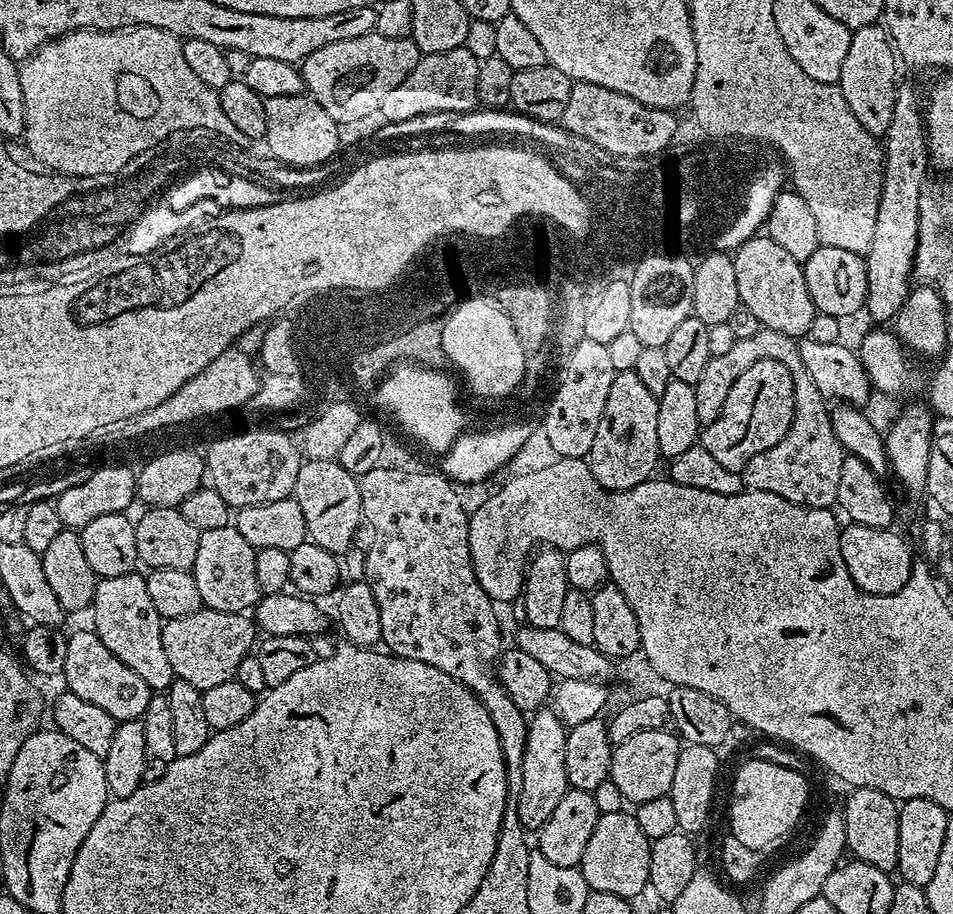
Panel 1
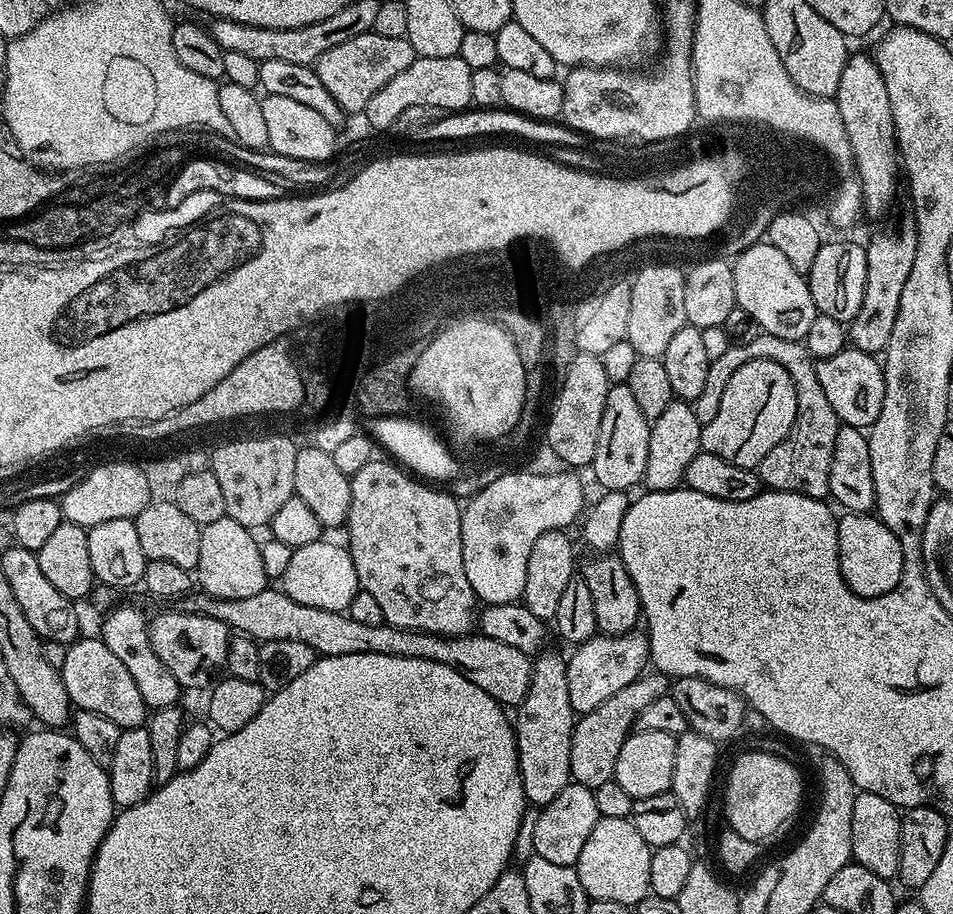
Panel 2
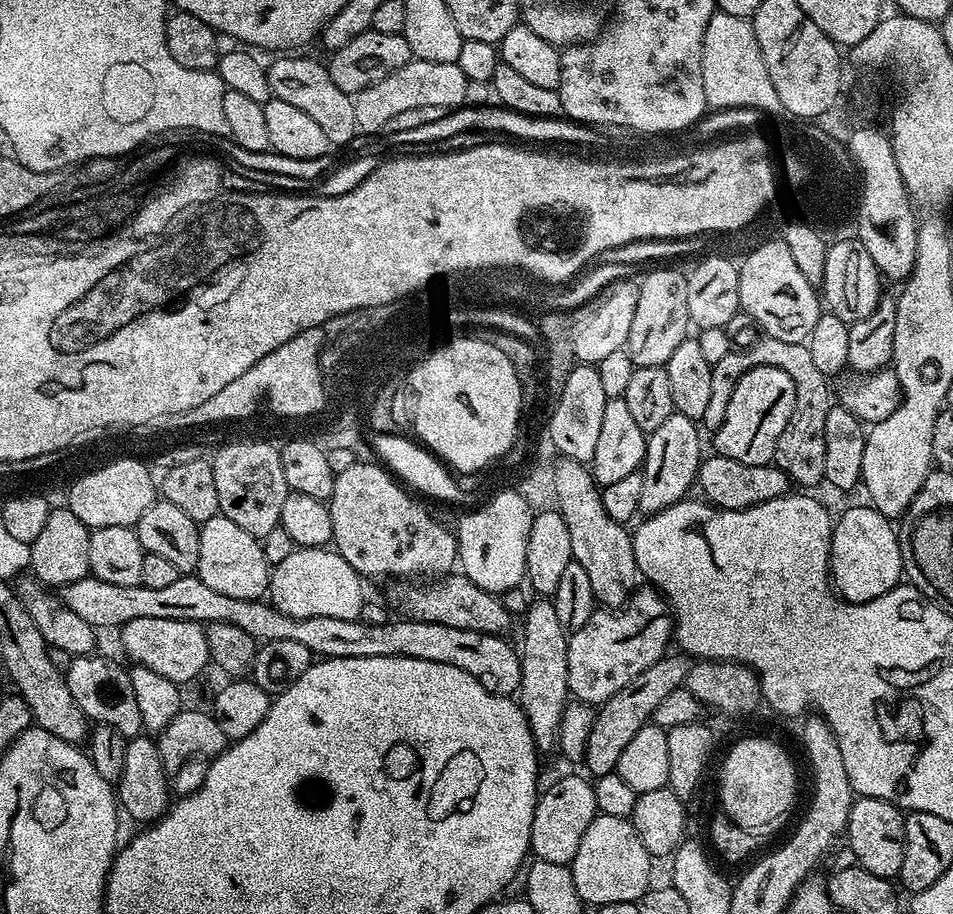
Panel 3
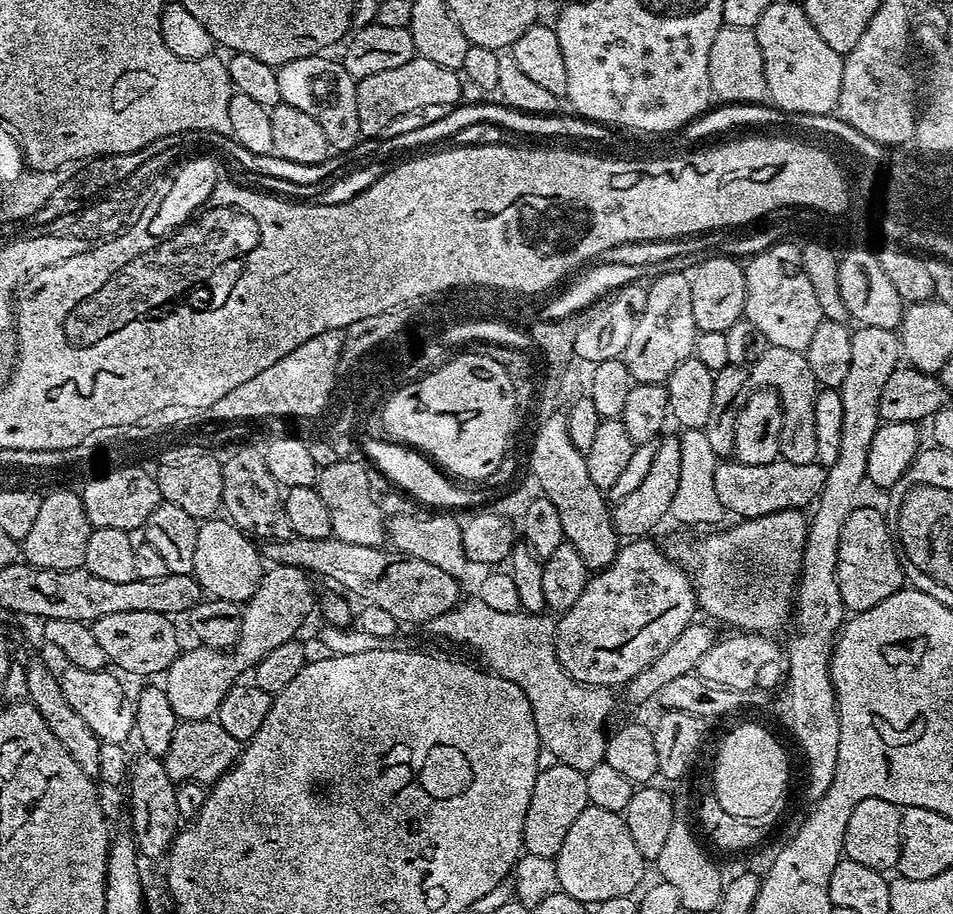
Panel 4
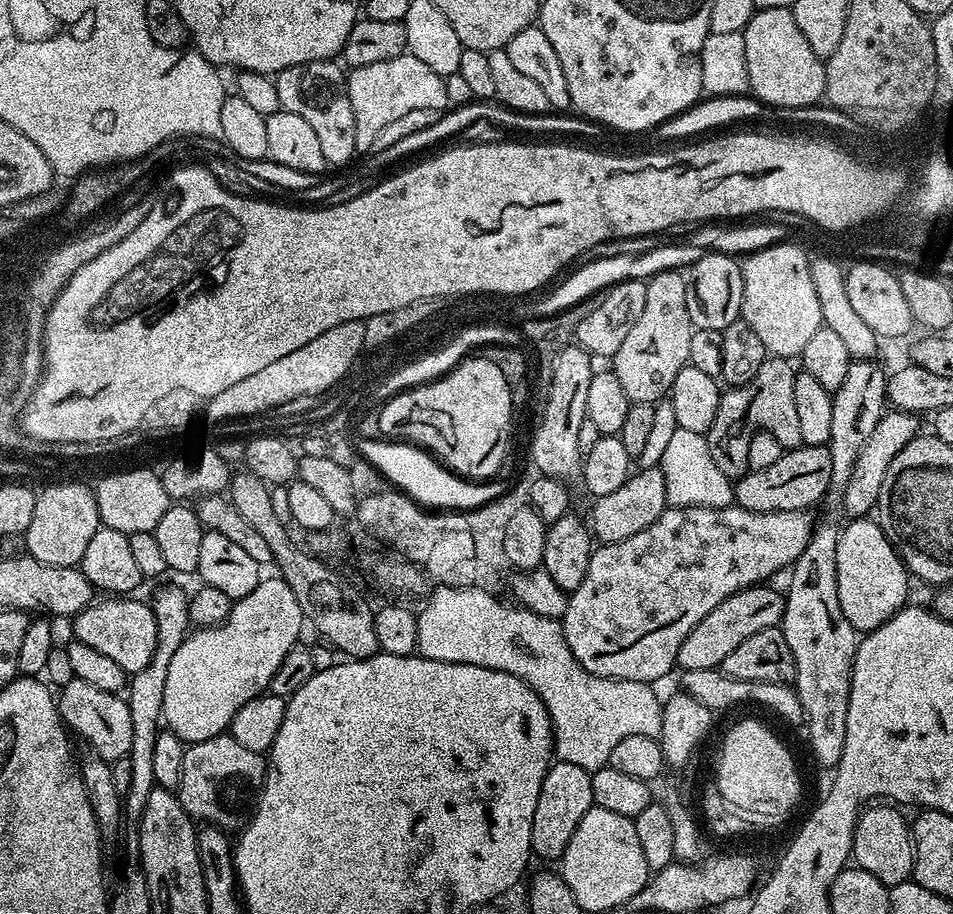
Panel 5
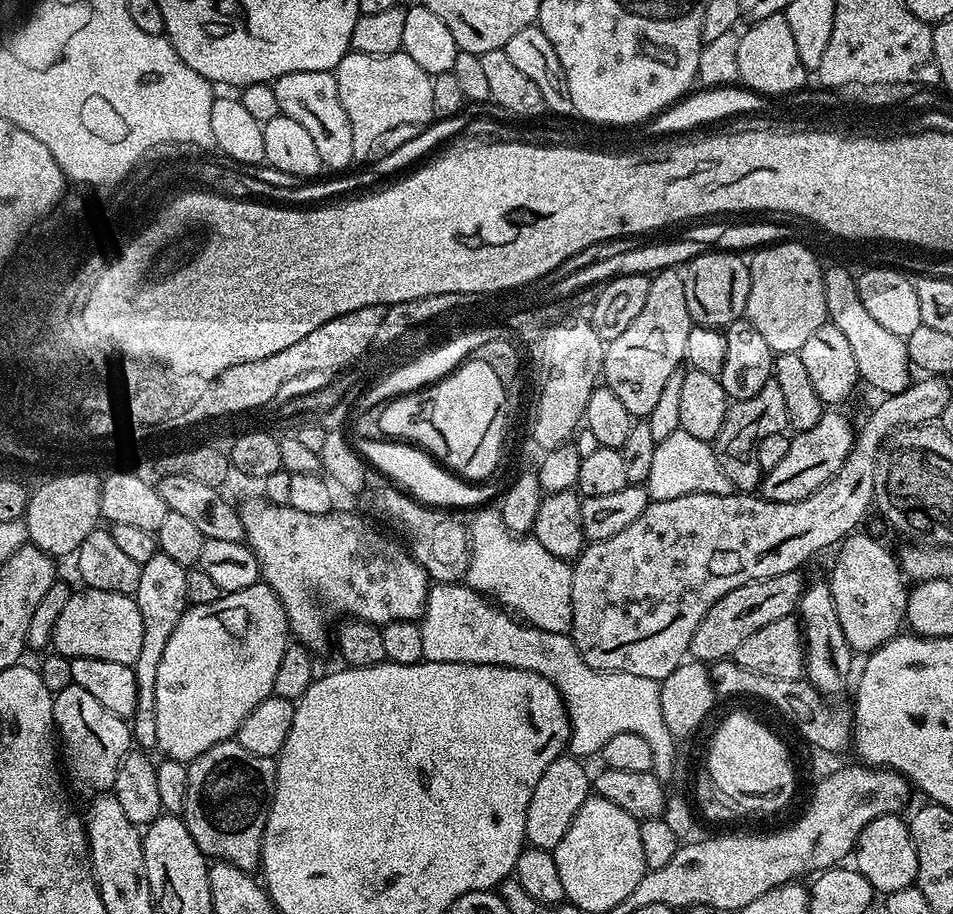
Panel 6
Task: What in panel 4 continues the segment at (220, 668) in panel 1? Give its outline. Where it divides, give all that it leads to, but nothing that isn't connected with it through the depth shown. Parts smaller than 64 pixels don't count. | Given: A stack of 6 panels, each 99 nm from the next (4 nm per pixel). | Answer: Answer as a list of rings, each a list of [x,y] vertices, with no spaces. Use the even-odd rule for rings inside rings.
[[[129,610],[123,614],[106,614],[106,618],[98,618],[91,621],[90,626],[94,630],[94,638],[102,646],[102,650],[106,650],[109,661],[121,673],[129,672],[132,676],[156,676],[167,672],[168,667],[176,661],[176,657],[182,651],[180,640],[176,637],[176,628],[169,617],[162,614],[154,614],[150,610]]]

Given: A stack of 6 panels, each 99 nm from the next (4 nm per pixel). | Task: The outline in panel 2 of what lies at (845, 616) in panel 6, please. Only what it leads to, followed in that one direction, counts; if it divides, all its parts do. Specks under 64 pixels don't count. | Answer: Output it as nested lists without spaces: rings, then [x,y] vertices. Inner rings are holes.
[[[845,511],[843,515],[837,519],[836,525],[838,562],[846,586],[850,586],[850,590],[859,596],[881,596],[894,590],[904,572],[904,551],[900,537],[894,535],[875,514]]]

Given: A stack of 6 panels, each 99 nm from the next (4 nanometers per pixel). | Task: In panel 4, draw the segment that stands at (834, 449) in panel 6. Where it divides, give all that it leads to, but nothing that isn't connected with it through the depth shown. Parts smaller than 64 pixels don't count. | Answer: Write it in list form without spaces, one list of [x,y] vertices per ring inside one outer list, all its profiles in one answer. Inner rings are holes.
[[[724,458],[717,463],[714,470],[714,487],[729,517],[753,520],[791,508],[807,509],[819,497],[824,485],[825,471],[825,465],[820,463],[799,464],[783,458],[762,466],[750,466],[732,458]]]

